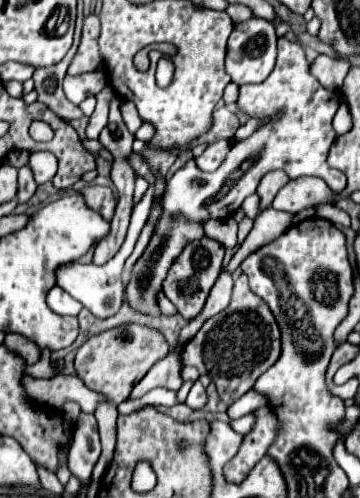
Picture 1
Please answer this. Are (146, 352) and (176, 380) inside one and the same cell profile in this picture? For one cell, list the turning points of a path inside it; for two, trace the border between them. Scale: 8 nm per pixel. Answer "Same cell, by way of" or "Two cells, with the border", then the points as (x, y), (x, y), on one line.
Two cells, with the border (129, 398), (136, 383), (139, 383), (148, 374), (148, 371), (151, 371), (156, 363), (164, 360), (170, 352)

